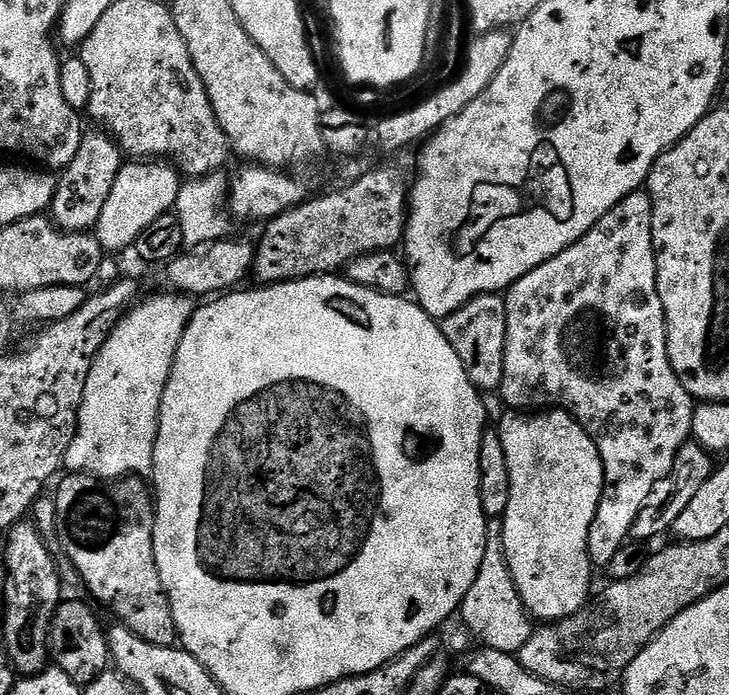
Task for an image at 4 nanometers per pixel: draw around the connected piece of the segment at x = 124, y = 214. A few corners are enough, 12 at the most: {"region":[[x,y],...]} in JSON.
{"region":[[125,163],[94,235],[105,253],[175,209],[171,163]]}

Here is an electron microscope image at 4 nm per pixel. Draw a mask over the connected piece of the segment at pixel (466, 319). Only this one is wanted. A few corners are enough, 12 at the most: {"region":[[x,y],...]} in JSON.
{"region":[[476,296],[443,317],[470,382],[504,377],[504,296]]}

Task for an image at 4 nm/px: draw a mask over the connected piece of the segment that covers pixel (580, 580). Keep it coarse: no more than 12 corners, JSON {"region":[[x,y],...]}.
{"region":[[568,412],[505,413],[506,562],[537,621],[593,595],[602,458]]}

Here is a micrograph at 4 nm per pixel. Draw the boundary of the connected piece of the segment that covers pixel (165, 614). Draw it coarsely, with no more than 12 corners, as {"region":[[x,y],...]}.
{"region":[[68,474],[58,544],[123,627],[173,647],[140,478]]}

